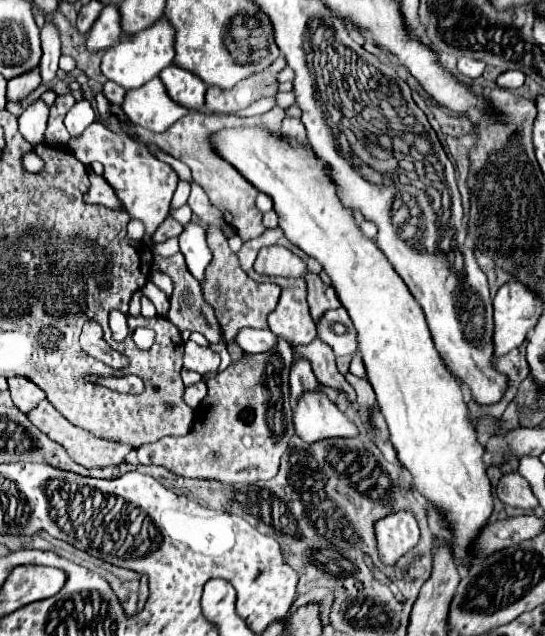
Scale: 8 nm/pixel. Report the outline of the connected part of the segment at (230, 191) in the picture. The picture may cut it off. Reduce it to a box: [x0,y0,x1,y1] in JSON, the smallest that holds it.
[132,106,284,240]

